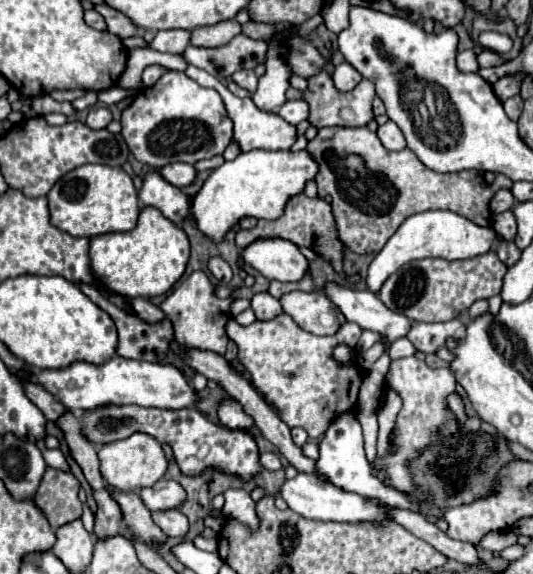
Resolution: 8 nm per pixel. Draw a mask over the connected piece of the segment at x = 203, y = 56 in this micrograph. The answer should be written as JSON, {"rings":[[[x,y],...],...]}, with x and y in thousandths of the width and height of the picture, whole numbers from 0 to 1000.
{"rings":[[[450,59],[439,70],[432,70],[424,80],[409,80],[409,84],[353,80],[341,98],[349,101],[353,111],[386,122],[409,139],[428,139],[447,122],[462,122],[492,111],[495,94],[499,94],[495,70],[473,70]]]}

